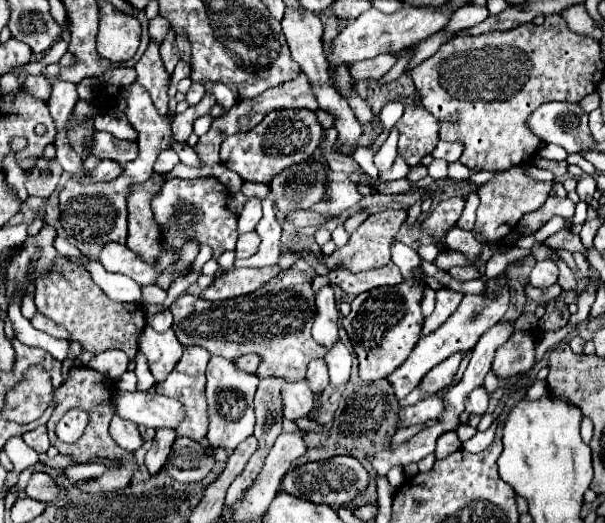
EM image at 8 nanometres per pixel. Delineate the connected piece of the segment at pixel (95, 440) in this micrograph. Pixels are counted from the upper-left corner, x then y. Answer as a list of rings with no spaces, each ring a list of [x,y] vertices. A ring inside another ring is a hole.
[[[75,365],[75,373],[69,373],[69,379],[63,383],[61,389],[55,389],[55,411],[51,415],[51,419],[47,421],[47,429],[49,429],[49,441],[51,445],[55,445],[59,449],[59,453],[69,453],[77,459],[77,463],[87,463],[89,457],[93,455],[101,455],[101,457],[109,457],[113,461],[119,463],[119,467],[109,467],[107,473],[103,473],[99,479],[91,479],[91,481],[85,481],[81,483],[81,489],[89,491],[89,493],[103,493],[103,491],[115,491],[115,489],[121,489],[125,485],[129,485],[131,481],[131,475],[133,471],[137,469],[137,463],[135,459],[125,451],[121,449],[109,435],[109,421],[113,417],[113,409],[111,409],[111,397],[115,393],[115,385],[109,377],[93,371],[91,367],[85,367],[85,365]],[[69,409],[81,409],[81,411],[87,411],[89,413],[89,423],[85,427],[85,433],[81,435],[79,441],[75,443],[61,443],[59,437],[55,435],[55,425],[61,421],[61,417],[65,415],[65,411]]]

